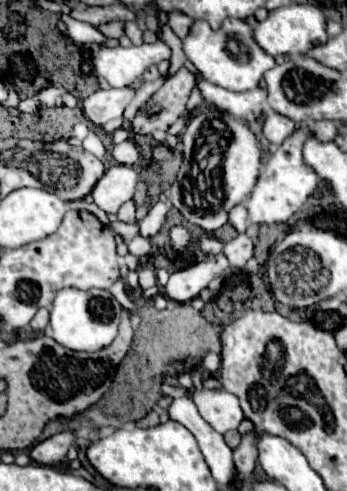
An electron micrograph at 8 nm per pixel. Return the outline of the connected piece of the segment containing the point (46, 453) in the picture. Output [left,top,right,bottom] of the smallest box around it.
[30,430,76,464]

